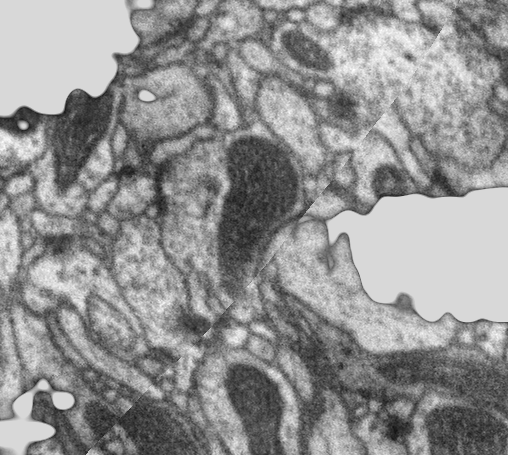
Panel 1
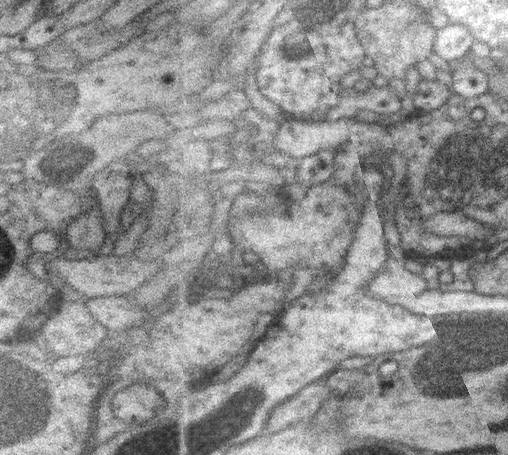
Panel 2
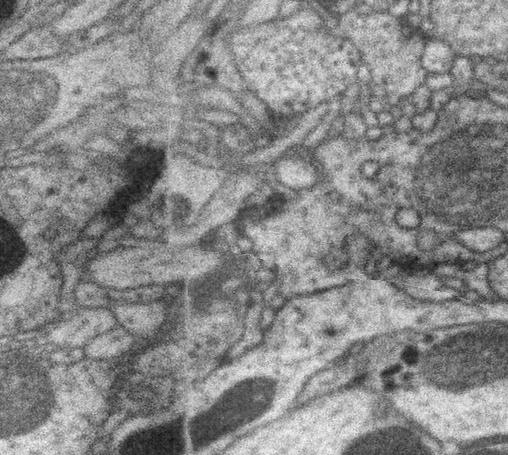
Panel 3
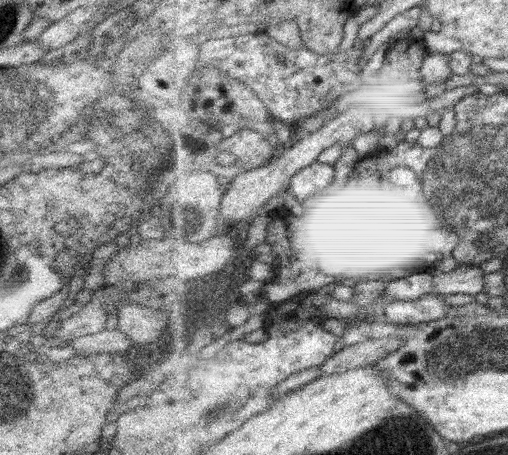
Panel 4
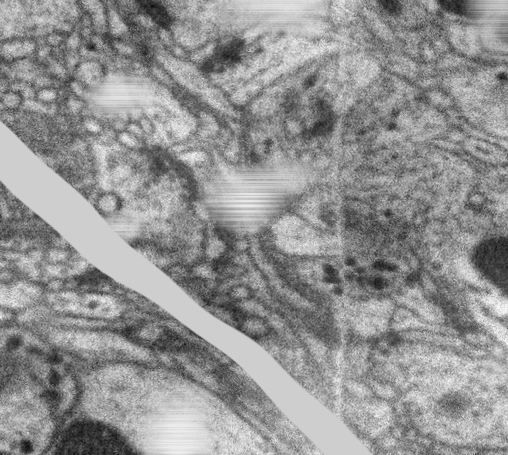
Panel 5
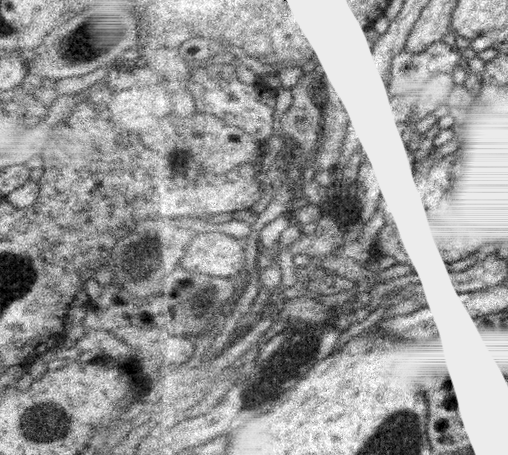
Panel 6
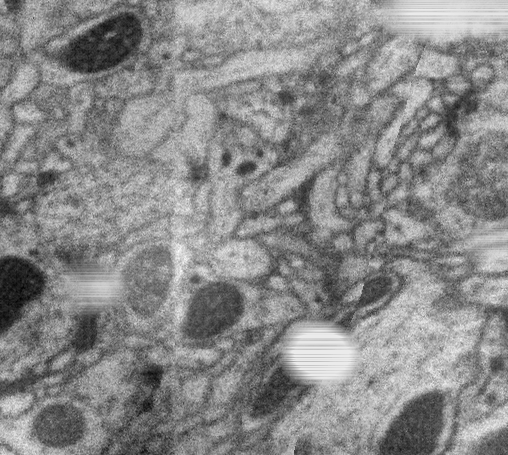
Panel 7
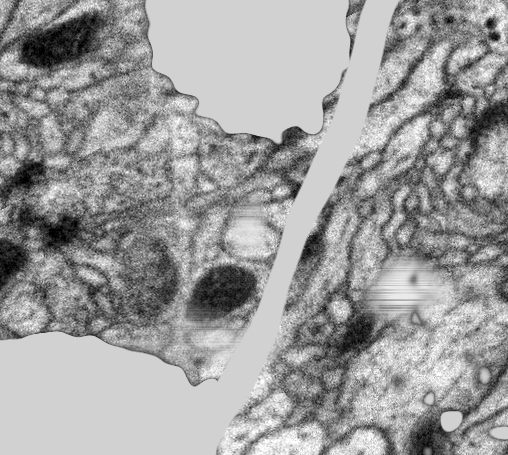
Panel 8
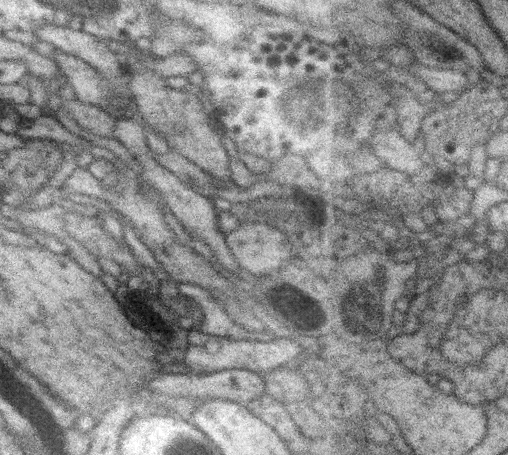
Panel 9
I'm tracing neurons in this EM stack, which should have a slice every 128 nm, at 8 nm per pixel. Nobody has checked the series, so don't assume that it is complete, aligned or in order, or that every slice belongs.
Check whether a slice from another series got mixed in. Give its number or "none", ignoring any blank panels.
1

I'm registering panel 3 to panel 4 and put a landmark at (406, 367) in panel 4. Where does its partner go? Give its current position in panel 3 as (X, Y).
(416, 369)

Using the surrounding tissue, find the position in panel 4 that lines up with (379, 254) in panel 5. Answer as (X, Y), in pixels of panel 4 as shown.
(140, 270)

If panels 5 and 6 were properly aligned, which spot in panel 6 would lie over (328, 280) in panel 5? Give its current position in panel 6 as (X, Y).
(183, 305)

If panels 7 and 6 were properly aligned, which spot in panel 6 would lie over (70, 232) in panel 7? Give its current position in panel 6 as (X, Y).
(60, 227)

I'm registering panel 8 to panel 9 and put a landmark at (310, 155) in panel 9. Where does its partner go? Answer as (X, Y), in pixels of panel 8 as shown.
(191, 144)

